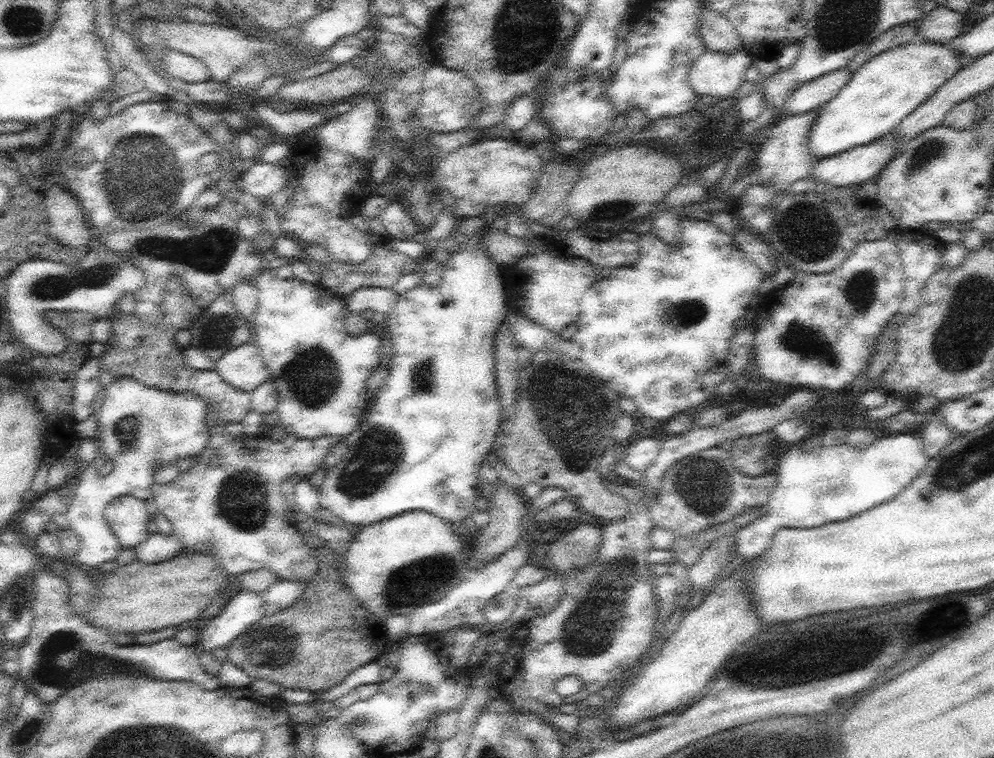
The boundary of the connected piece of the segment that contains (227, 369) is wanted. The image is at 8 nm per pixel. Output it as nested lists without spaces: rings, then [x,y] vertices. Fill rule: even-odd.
[[[246,342],[211,364],[220,376],[236,388],[246,392],[256,390],[260,384],[271,378],[270,371],[260,354],[257,344]]]

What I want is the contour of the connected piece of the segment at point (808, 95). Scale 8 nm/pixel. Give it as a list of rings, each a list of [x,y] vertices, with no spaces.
[[[842,67],[840,70],[833,70],[812,82],[799,86],[790,95],[783,116],[802,114],[818,107],[822,108],[840,94],[842,87],[849,83],[852,75],[853,72],[848,67]]]

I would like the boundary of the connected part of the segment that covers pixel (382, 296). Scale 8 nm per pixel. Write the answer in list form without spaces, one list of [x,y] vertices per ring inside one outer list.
[[[368,286],[355,290],[344,299],[351,314],[372,310],[381,312],[387,318],[396,306],[398,295],[393,288]]]

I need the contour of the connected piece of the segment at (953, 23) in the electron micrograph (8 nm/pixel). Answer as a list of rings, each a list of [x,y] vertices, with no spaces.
[[[948,6],[939,7],[930,15],[920,18],[920,28],[916,41],[934,41],[950,44],[963,33],[965,22],[971,19],[972,14],[954,12]]]

